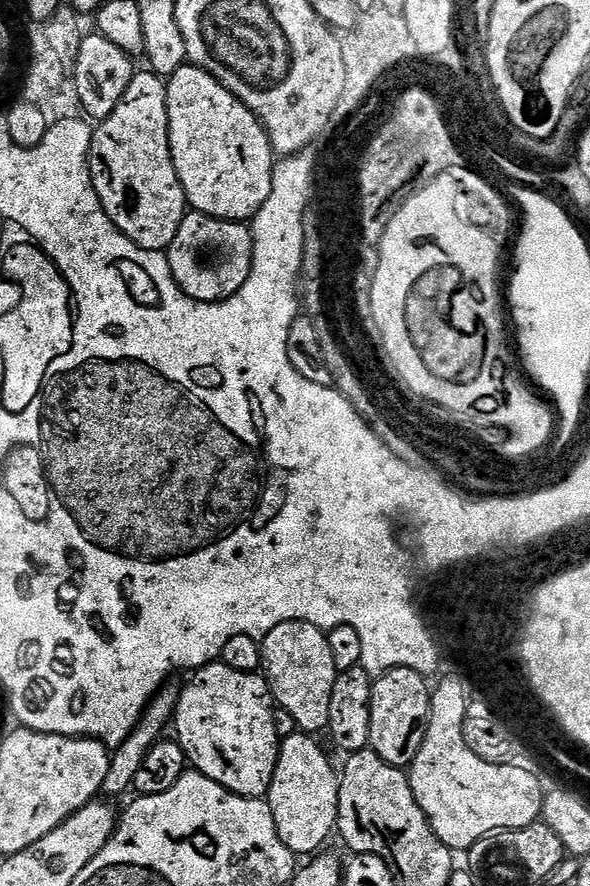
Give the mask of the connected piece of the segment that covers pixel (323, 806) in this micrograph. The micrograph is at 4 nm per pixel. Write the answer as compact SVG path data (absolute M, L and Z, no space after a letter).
M299 730L293 731L293 736L285 735L280 745L280 757L274 770L272 785L266 797L270 810L274 814L274 822L278 826L278 834L282 842L286 842L289 850L297 857L308 858L319 853L320 848L328 840L328 835L337 831L338 798L340 797L341 777L332 769L332 760L324 753L315 735Z

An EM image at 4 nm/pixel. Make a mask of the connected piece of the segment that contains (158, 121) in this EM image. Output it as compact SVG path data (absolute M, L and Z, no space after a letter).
M143 71L133 75L122 102L95 129L92 185L120 231L140 248L164 252L174 242L190 205L172 161L168 85L155 72Z

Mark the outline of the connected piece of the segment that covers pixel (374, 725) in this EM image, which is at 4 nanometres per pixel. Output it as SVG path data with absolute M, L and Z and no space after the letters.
M392 668L389 672L379 673L372 686L372 705L370 706L370 738L371 751L376 752L387 764L395 768L407 769L418 758L418 750L422 750L422 742L428 733L430 710L432 709L432 693L427 684L425 673L409 668Z

